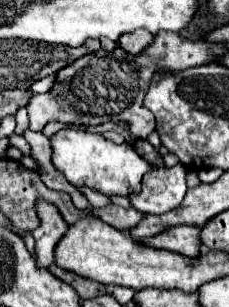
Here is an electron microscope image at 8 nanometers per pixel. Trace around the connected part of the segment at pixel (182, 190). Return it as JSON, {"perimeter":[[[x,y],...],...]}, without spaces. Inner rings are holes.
{"perimeter":[[[182,163],[166,169],[154,167],[142,179],[142,191],[130,193],[132,207],[142,213],[168,213],[186,197],[186,167]]]}

